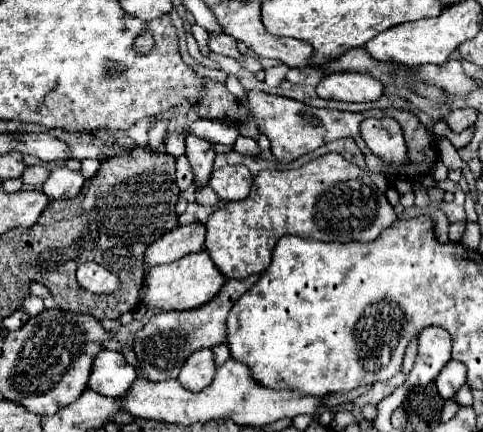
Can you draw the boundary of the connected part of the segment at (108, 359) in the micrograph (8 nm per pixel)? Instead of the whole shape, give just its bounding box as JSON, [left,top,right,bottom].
[89,349,135,397]

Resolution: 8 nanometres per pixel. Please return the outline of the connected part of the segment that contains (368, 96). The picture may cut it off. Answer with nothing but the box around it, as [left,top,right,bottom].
[317,73,383,103]

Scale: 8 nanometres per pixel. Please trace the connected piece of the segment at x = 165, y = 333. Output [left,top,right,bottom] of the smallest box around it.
[135,275,259,381]

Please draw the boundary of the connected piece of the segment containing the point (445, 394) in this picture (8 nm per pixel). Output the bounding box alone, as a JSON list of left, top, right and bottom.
[435,361,467,399]

